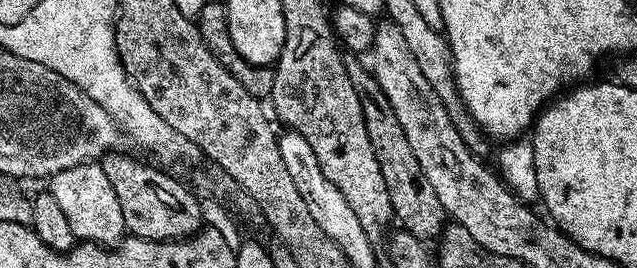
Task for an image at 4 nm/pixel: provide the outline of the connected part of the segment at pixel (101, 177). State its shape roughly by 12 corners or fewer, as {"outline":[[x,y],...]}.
{"outline":[[98,161],[51,175],[76,239],[124,237],[117,192]]}

